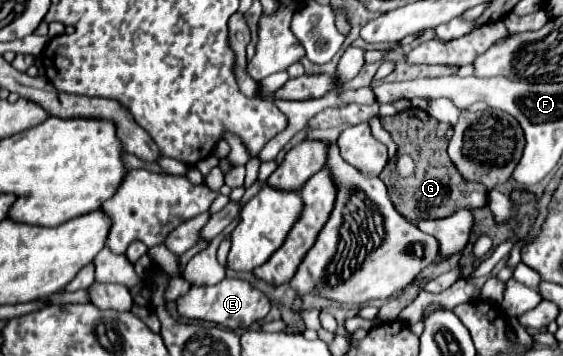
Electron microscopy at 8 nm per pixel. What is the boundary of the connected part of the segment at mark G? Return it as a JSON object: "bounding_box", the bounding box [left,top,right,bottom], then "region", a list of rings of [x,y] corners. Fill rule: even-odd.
{"bounding_box":[381,114,487,220],"region":[[[397,114],[381,118],[383,128],[391,134],[393,142],[399,146],[399,154],[413,152],[413,160],[417,162],[415,172],[407,178],[395,174],[395,162],[389,162],[381,172],[381,180],[387,180],[385,186],[389,190],[391,202],[397,210],[409,220],[421,218],[445,218],[461,208],[483,208],[487,204],[487,188],[481,182],[465,180],[453,162],[447,156],[447,144],[453,136],[451,124],[437,122],[425,114]],[[393,180],[393,182],[389,182]]]}

